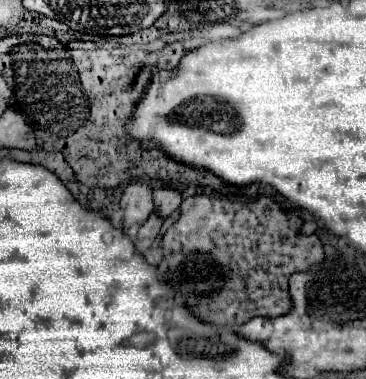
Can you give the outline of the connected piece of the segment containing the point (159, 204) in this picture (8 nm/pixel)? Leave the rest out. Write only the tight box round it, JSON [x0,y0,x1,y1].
[154,189,182,219]

